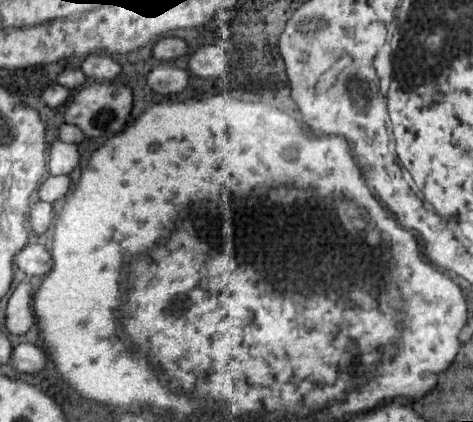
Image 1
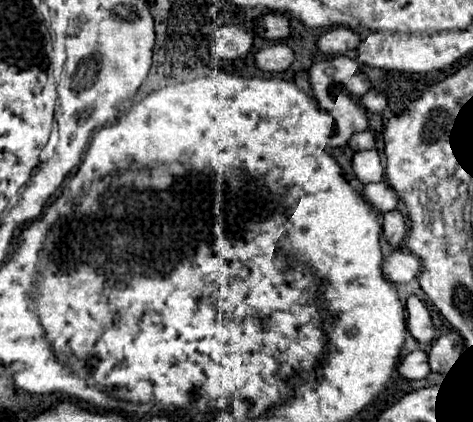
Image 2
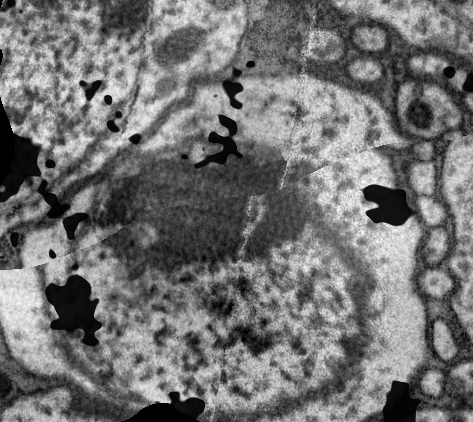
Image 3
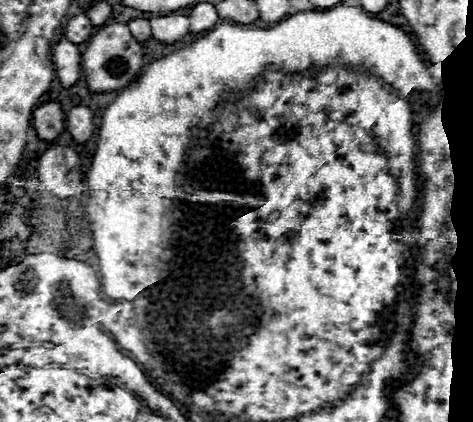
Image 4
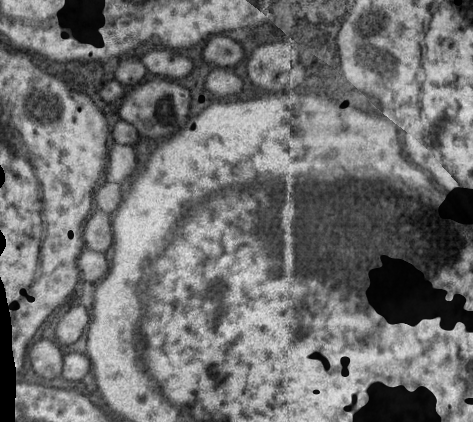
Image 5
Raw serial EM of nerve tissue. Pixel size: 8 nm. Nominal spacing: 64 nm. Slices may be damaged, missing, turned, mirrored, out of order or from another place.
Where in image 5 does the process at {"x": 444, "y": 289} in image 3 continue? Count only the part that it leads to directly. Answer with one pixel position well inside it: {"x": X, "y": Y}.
{"x": 94, "y": 265}

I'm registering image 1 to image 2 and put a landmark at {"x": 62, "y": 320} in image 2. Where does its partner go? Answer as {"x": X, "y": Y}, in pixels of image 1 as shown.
{"x": 388, "y": 331}

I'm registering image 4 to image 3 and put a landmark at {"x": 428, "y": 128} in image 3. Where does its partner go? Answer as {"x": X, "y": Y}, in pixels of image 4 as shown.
{"x": 132, "y": 57}

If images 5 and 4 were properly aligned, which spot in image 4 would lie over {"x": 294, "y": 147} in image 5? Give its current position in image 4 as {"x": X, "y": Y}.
{"x": 137, "y": 196}

